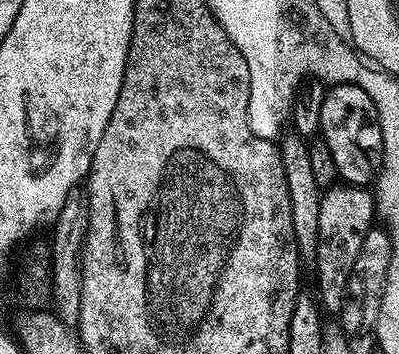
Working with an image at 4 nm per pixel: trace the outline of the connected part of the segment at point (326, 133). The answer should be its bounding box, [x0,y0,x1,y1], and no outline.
[319,83,383,185]

